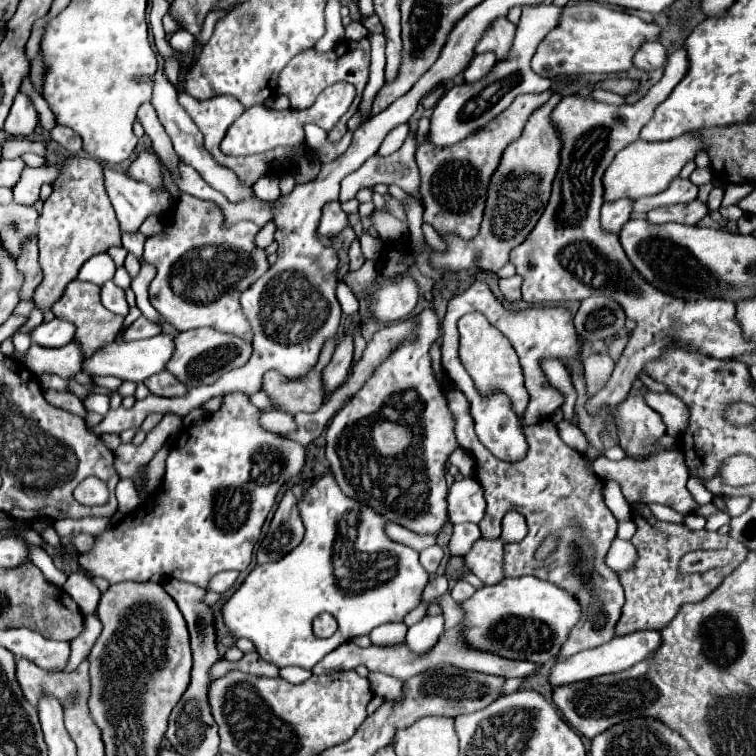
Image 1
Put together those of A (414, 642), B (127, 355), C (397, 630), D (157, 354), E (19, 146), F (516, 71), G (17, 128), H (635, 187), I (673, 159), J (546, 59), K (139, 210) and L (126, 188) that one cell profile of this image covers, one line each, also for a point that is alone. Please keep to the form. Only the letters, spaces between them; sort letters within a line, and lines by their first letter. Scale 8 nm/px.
A
B D
C
E
F
G
H I
J
K L

